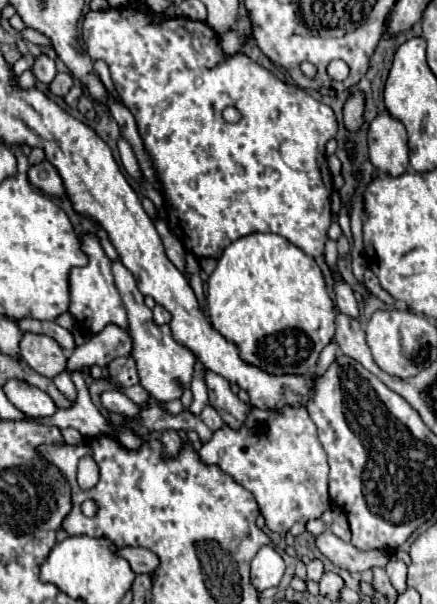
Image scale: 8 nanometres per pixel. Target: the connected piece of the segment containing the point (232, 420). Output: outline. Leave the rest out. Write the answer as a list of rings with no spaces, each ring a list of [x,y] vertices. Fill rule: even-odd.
[[[206,370],[204,382],[208,388],[210,406],[216,408],[216,412],[220,414],[224,424],[228,424],[230,428],[240,428],[240,424],[244,422],[244,418],[250,410],[250,404],[240,402],[238,396],[230,390],[230,382],[226,378],[218,376],[216,372]]]

